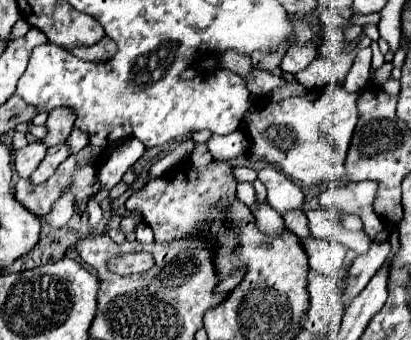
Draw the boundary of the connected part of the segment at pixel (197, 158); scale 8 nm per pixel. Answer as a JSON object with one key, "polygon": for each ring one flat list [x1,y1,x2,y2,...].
{"polygon":[[196,144,194,152,192,152,192,156,190,156,190,166,192,166,192,168,202,168,202,166,210,164,212,160,214,160,214,158,212,158,212,154,208,152,206,144]]}

